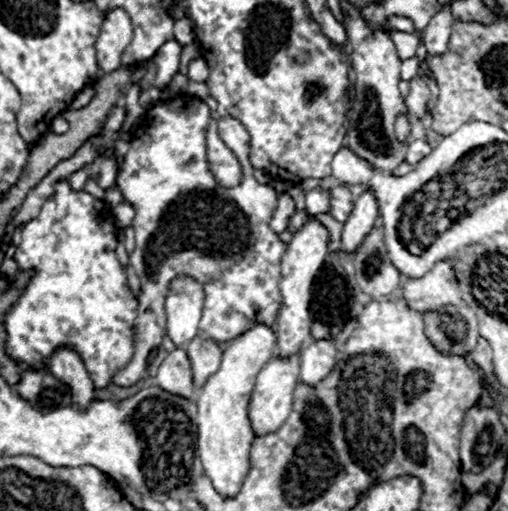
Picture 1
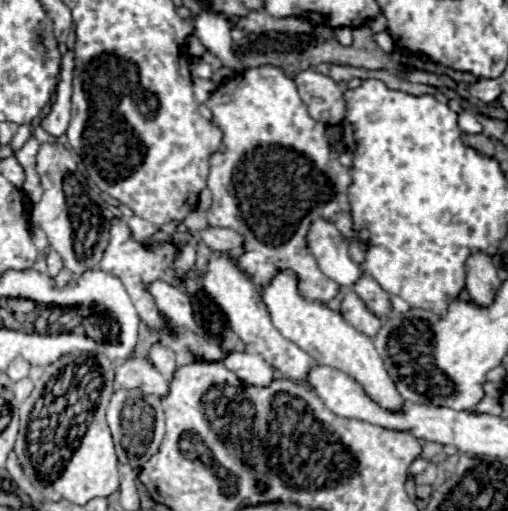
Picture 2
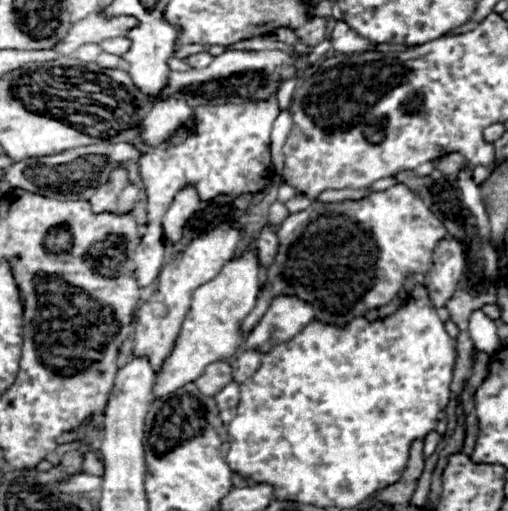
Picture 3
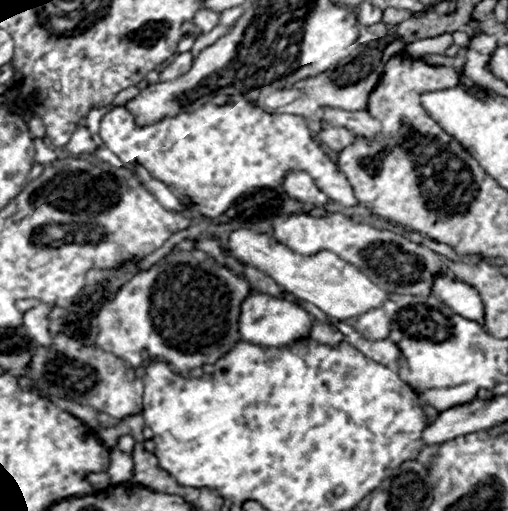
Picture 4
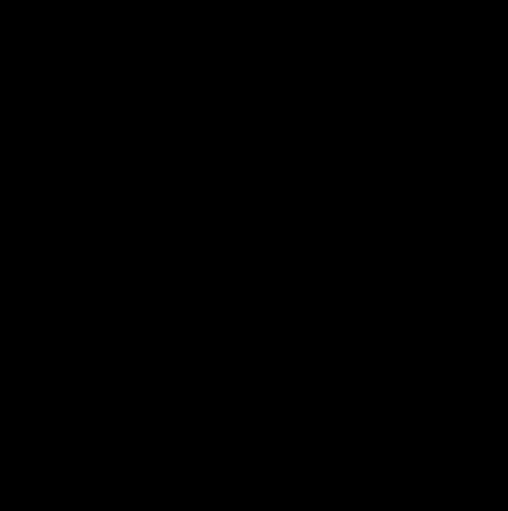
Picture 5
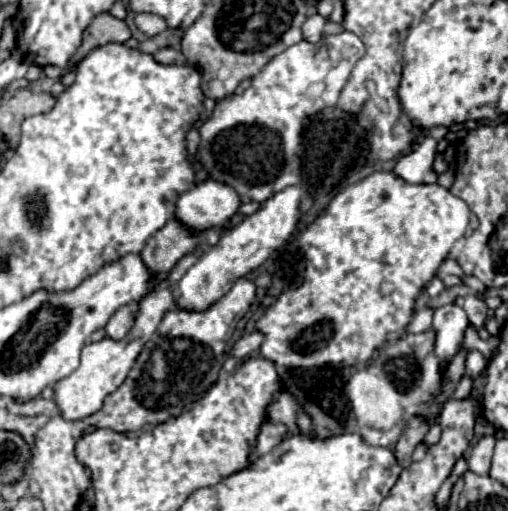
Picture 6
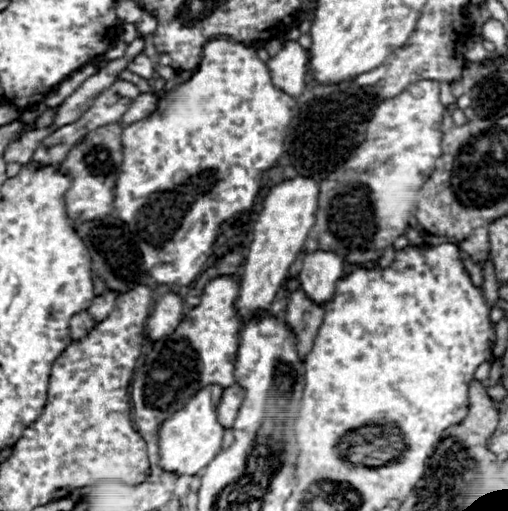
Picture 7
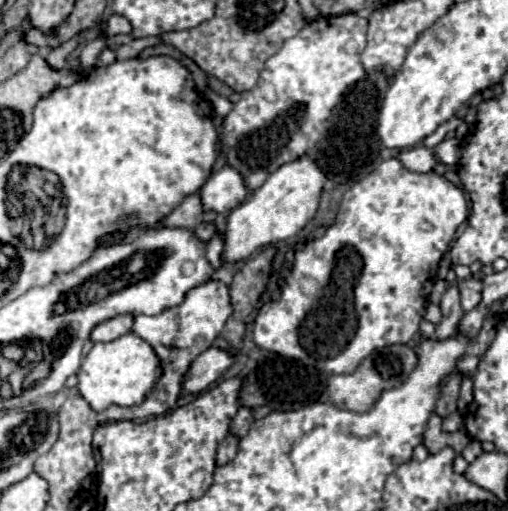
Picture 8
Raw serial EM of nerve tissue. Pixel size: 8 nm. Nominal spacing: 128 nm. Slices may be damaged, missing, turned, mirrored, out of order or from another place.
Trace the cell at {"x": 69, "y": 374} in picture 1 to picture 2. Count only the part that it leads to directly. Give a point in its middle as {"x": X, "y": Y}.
{"x": 482, "y": 283}

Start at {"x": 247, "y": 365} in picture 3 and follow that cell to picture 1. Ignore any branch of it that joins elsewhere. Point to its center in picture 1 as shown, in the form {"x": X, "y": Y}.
{"x": 175, "y": 375}

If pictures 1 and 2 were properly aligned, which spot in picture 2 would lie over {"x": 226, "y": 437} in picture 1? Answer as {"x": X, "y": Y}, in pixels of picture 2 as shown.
{"x": 376, "y": 392}

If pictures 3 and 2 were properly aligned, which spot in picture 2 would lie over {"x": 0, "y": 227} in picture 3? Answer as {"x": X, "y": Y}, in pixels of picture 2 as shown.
{"x": 180, "y": 499}

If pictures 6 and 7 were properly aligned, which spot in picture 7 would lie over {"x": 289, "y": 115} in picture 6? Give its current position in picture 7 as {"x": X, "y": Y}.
{"x": 374, "y": 175}

